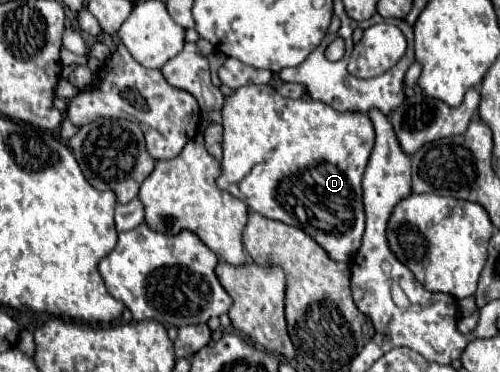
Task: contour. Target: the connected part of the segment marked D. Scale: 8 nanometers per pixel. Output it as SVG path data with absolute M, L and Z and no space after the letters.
M247 85L225 97L223 109L223 159L217 187L241 199L263 217L293 225L309 233L335 261L351 261L361 245L365 211L361 179L367 167L375 131L367 113L341 113L315 99L285 99L271 85Z

